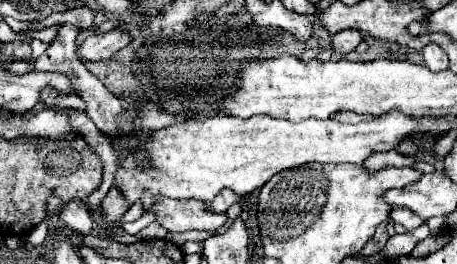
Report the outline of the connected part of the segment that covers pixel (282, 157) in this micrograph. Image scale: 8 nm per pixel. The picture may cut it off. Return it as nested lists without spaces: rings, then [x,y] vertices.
[[[390,110],[376,120],[354,126],[340,124],[332,118],[288,122],[268,116],[252,116],[246,120],[234,116],[216,116],[192,120],[158,130],[152,140],[146,142],[144,150],[148,152],[148,164],[152,170],[136,170],[136,160],[132,156],[122,160],[116,172],[116,184],[124,190],[124,194],[128,194],[128,202],[134,204],[140,200],[142,206],[150,206],[154,196],[212,202],[224,188],[238,196],[248,196],[286,168],[296,168],[310,162],[362,164],[372,150],[392,150],[396,148],[396,142],[400,142],[404,136],[412,136],[414,132],[420,132],[416,130],[416,118],[400,114],[400,110]]]

